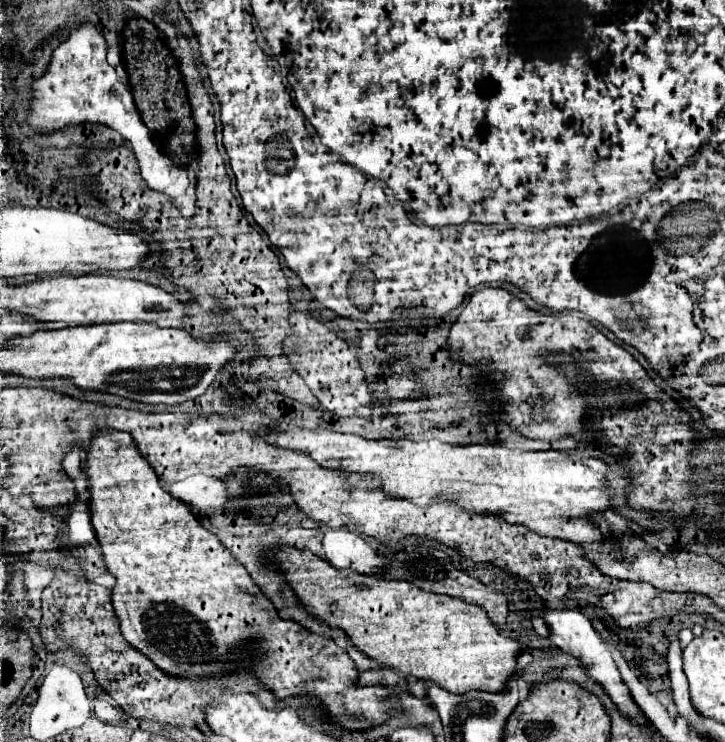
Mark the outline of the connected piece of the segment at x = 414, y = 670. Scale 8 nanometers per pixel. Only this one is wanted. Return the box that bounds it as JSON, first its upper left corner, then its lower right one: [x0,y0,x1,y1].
[279,550,521,694]

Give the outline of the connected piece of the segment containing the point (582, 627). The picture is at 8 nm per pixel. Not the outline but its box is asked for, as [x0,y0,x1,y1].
[541,608,643,722]

